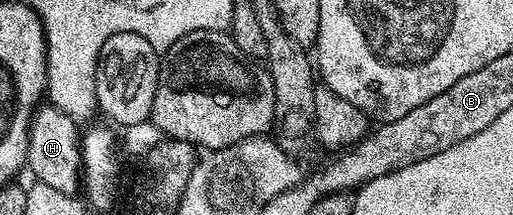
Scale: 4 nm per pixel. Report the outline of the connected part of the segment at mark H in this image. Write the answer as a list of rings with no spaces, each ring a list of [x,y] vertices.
[[[49,103],[39,104],[30,121],[26,165],[34,172],[33,180],[40,185],[53,187],[55,191],[77,194],[82,180],[82,151],[80,128],[65,109],[57,109]]]

